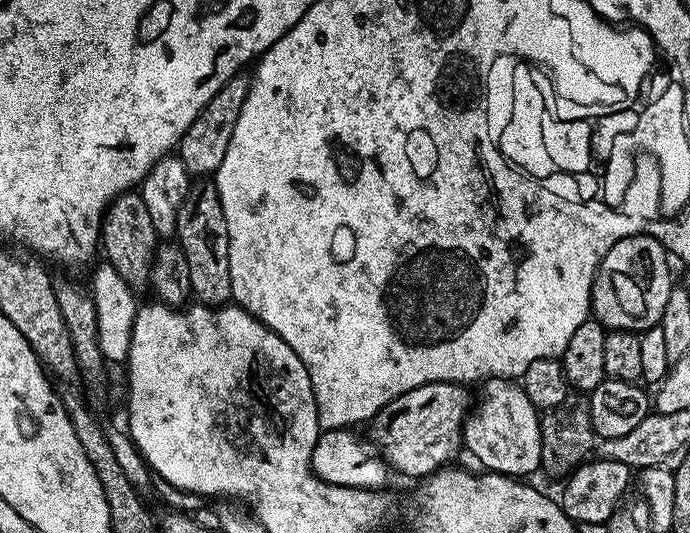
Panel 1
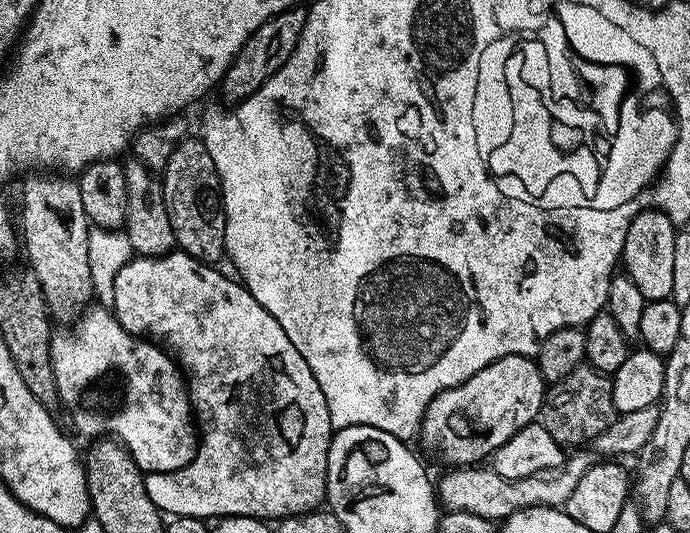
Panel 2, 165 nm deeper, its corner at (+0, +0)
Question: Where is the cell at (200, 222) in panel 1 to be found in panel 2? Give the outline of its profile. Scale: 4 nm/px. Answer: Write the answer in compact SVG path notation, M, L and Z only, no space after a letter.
M187 136L176 145L161 178L163 201L177 247L204 263L216 264L225 255L225 210L220 176L203 139Z

